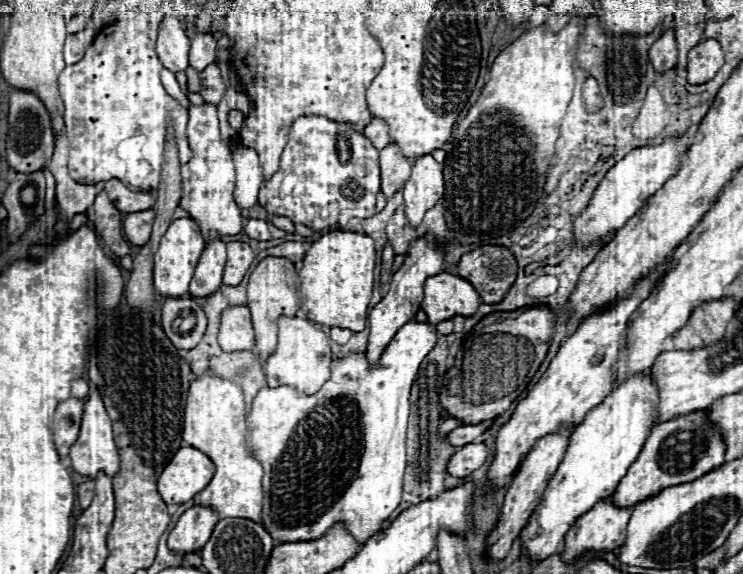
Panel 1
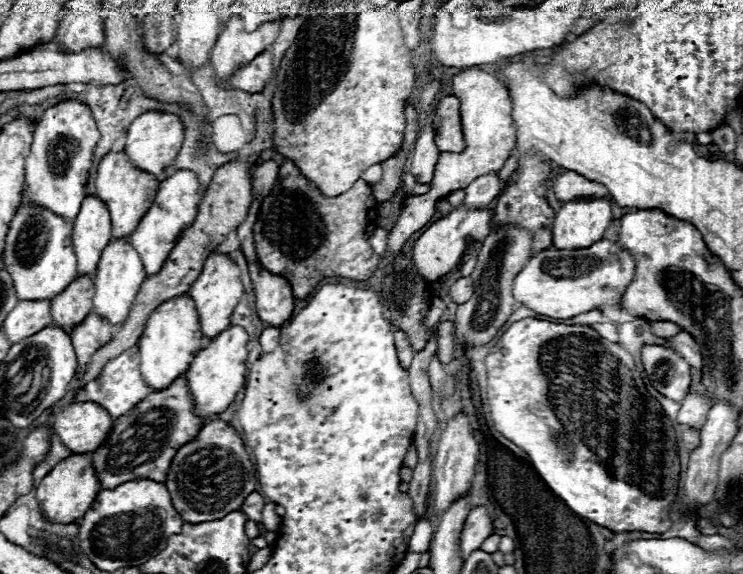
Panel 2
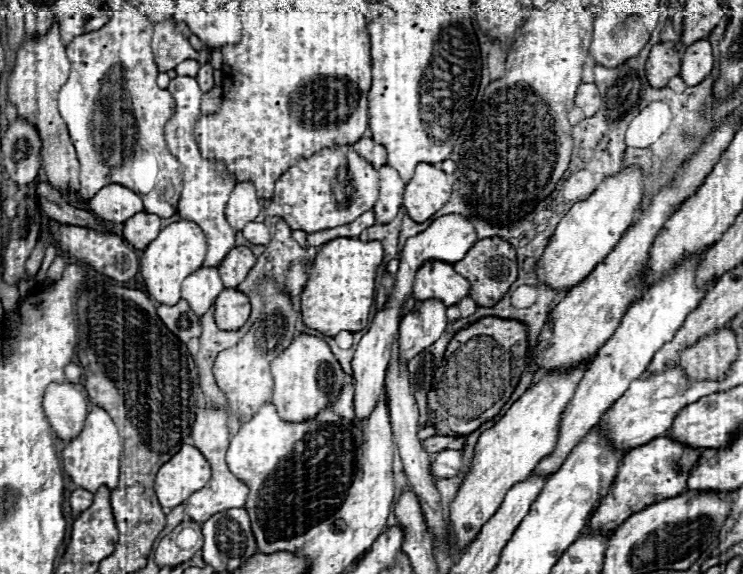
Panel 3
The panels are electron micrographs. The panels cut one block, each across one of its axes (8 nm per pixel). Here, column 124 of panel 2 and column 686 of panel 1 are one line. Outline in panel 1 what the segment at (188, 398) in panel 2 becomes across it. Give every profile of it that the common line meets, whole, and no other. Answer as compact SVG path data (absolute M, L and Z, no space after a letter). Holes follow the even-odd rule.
M690 412L686 416L676 416L674 420L668 420L666 424L656 424L636 458L636 462L628 468L628 474L620 480L614 502L622 508L634 506L648 496L656 496L668 486L692 482L706 472L718 468L724 462L726 444L722 438L722 432L716 428L716 424L708 418L708 412Z

